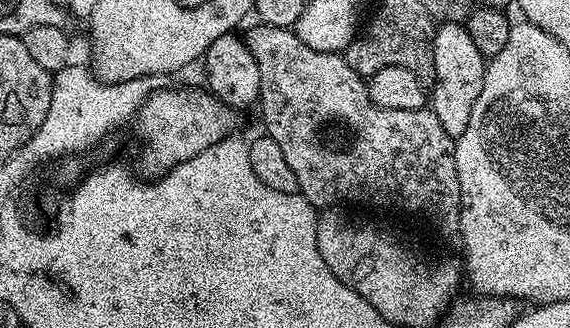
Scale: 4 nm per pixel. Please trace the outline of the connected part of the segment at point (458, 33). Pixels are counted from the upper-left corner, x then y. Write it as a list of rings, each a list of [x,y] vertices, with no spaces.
[[[446,22],[440,26],[433,40],[433,64],[435,81],[429,90],[429,109],[441,120],[441,128],[452,140],[457,140],[469,125],[469,116],[473,116],[473,104],[481,96],[485,59],[477,52],[473,36],[469,36],[466,25],[461,22]]]

